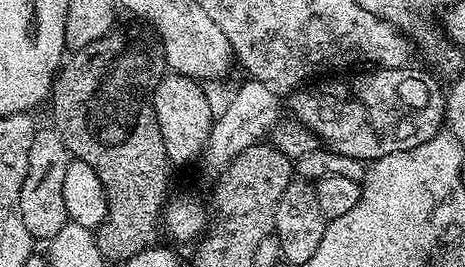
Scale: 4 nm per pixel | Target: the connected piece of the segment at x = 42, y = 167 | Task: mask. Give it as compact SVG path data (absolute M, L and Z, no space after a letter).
M38 128L31 139L31 155L27 157L27 175L23 179L23 191L19 195L19 211L23 215L23 227L38 242L52 241L69 221L63 199L63 181L67 179L67 167L71 160L69 148L56 129Z

